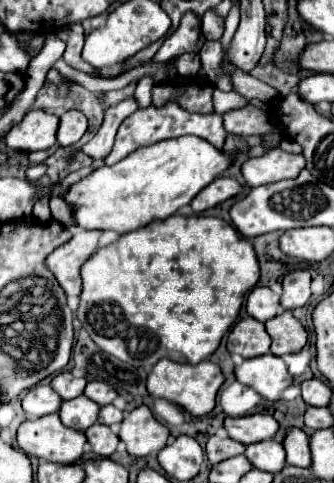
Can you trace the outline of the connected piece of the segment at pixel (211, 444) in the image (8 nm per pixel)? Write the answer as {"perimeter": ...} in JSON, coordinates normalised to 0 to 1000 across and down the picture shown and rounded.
{"perimeter":[[[629,903],[617,915],[617,944],[629,961],[653,961],[677,948],[713,944],[731,936],[731,919],[689,911],[689,907],[659,907],[659,903]]]}

